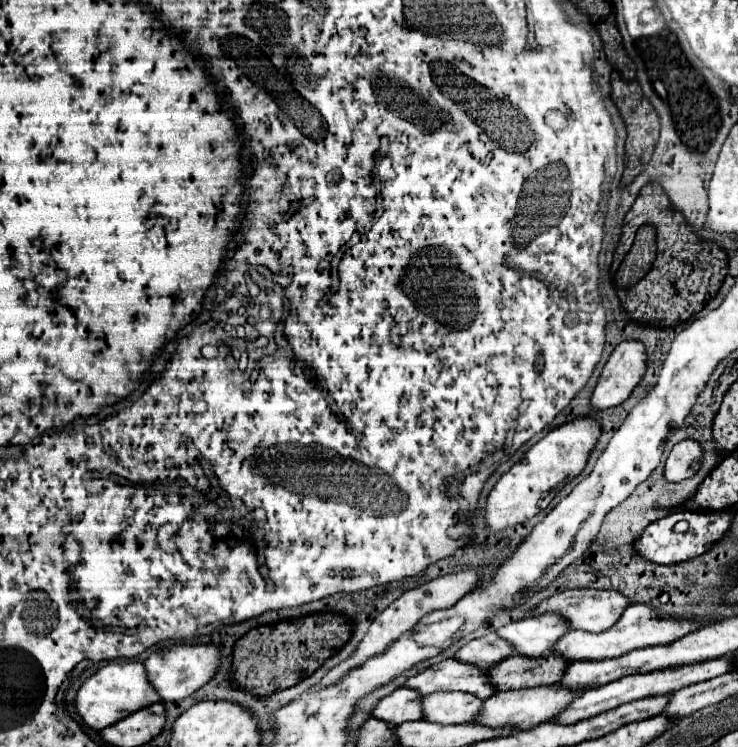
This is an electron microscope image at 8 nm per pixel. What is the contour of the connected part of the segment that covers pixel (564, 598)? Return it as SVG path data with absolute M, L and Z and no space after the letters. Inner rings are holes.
M580 588L580 590L566 590L566 592L558 592L552 598L548 598L546 602L542 602L536 610L530 612L530 616L534 614L544 614L544 612L558 612L562 614L572 628L578 630L586 630L586 632L604 632L608 628L612 628L612 624L616 624L616 618L620 618L620 614L624 614L624 610L632 604L630 598L624 598L620 592L616 590L592 590L592 588Z

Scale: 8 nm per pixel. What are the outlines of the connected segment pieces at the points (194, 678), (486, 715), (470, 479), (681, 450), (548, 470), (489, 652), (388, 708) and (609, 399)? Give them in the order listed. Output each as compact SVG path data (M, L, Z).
M176 644L168 648L166 652L152 652L148 660L144 662L148 680L156 688L156 692L162 696L164 702L178 702L190 694L194 694L198 688L202 688L208 680L214 678L218 666L220 666L220 648L214 644Z
M538 686L538 688L524 688L524 690L512 690L512 692L496 692L492 698L484 700L484 710L476 724L484 726L518 726L520 730L528 730L532 726L538 726L540 722L552 720L552 714L556 710L562 710L572 702L576 694L568 694L568 690L556 690L556 686Z
M483 471L472 473L465 477L460 485L460 496L469 502L472 511L475 511L478 505L478 499L484 483L490 477Z
M682 440L674 446L666 460L664 476L670 482L682 482L696 474L702 462L702 448L696 440Z
M576 418L572 422L566 422L546 434L538 444L534 444L524 460L514 464L494 486L494 490L488 496L488 504L484 510L484 518L488 528L492 530L504 530L508 526L516 526L524 520L530 520L540 510L544 510L552 498L572 480L576 478L586 462L588 456L598 442L602 434L602 424L594 418Z
M496 632L468 642L456 652L458 660L480 668L490 668L508 656L512 656L512 646L508 646L508 642L504 642Z
M400 688L378 702L378 706L372 710L374 718L380 718L384 722L390 722L392 726L424 720L424 712L420 710L422 694L410 688Z
M640 340L620 342L604 366L600 382L592 394L596 410L622 404L646 374L646 346Z

